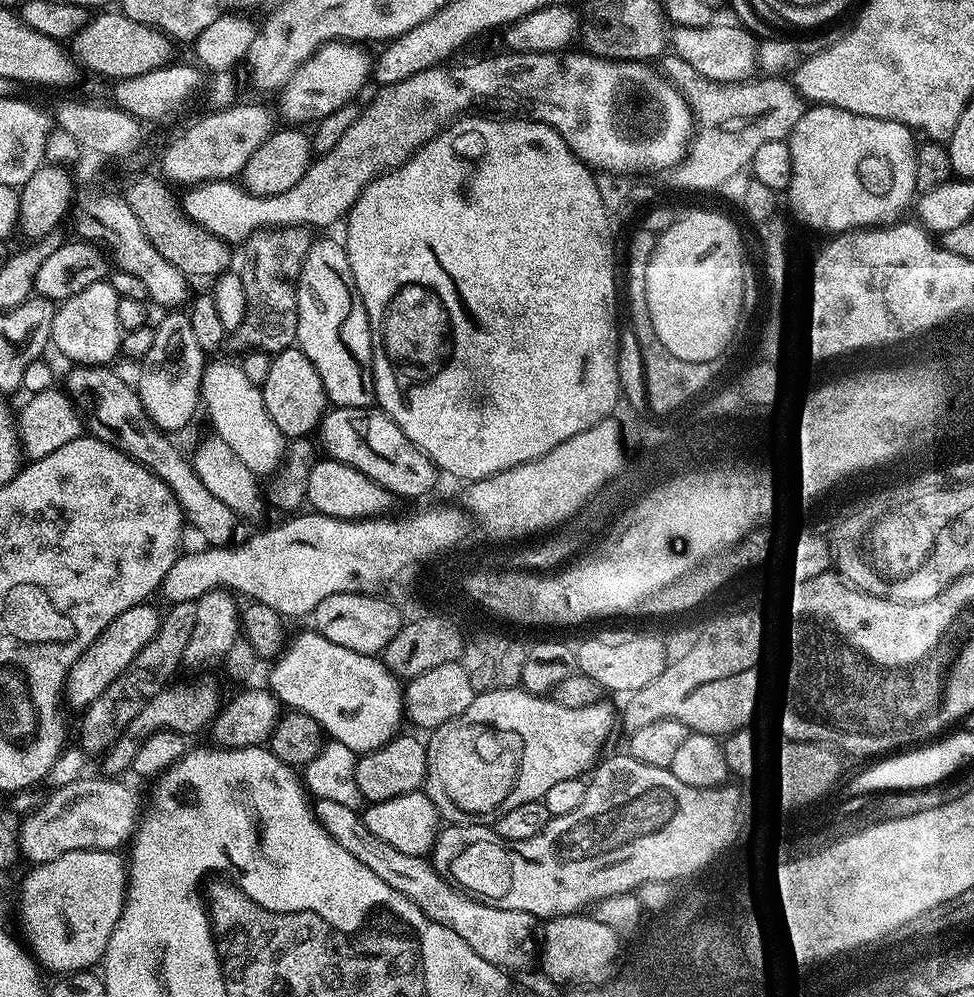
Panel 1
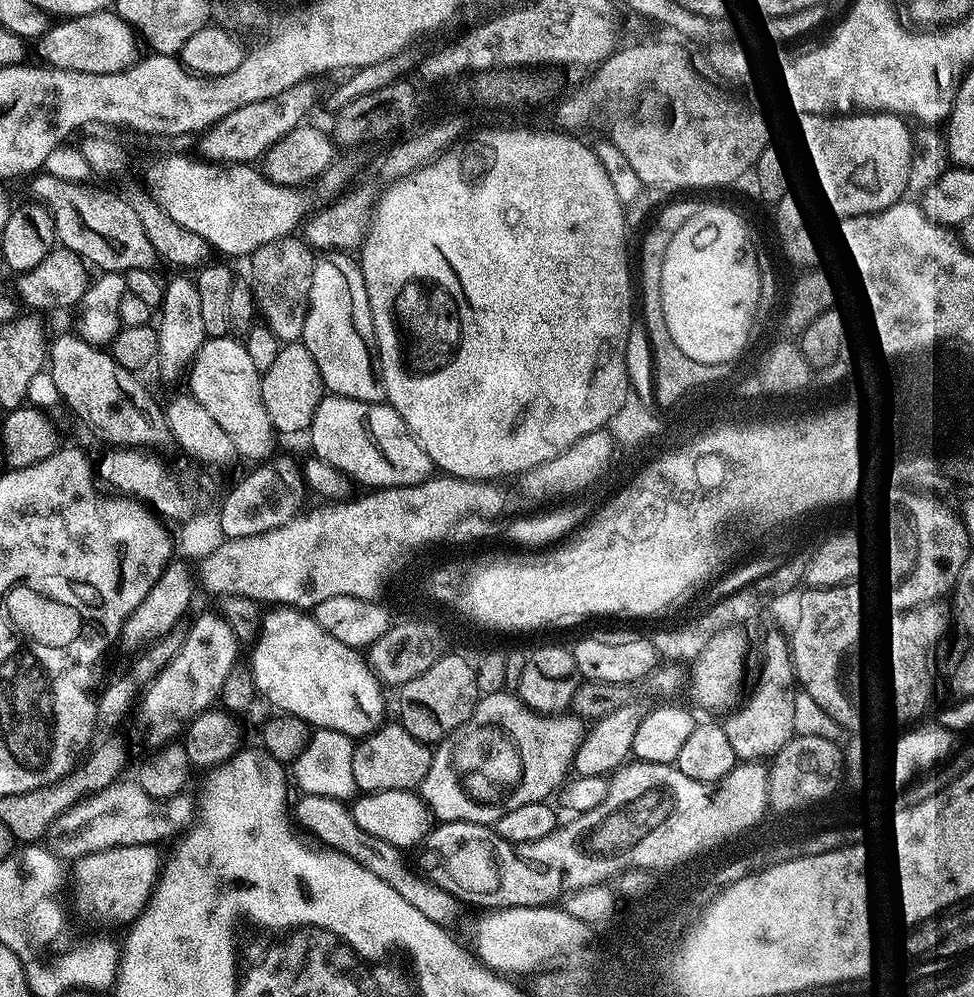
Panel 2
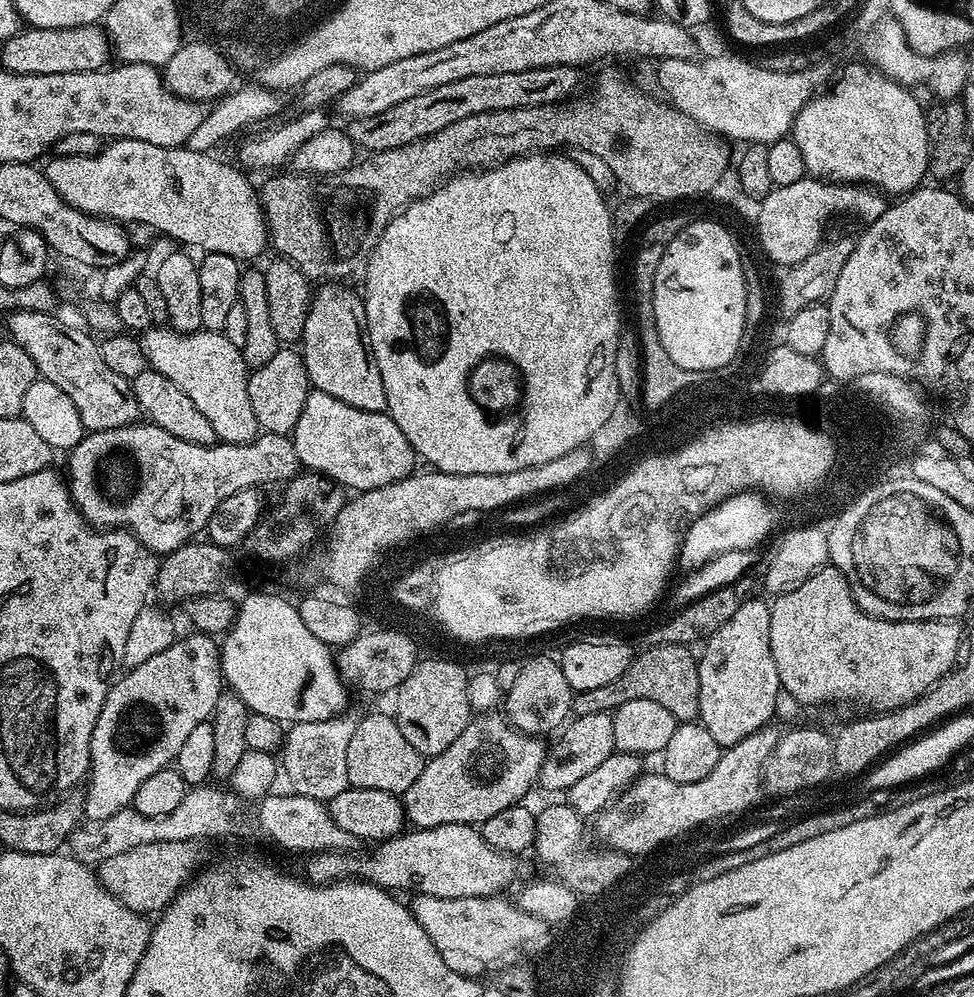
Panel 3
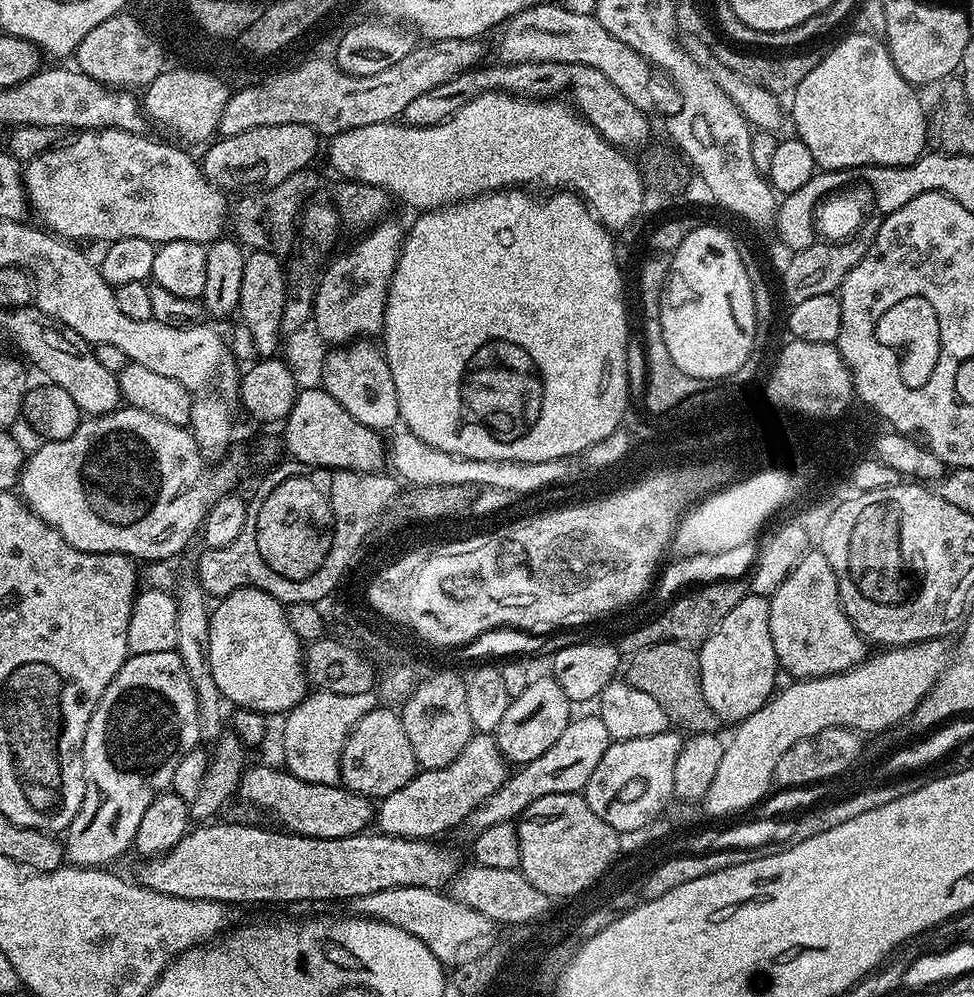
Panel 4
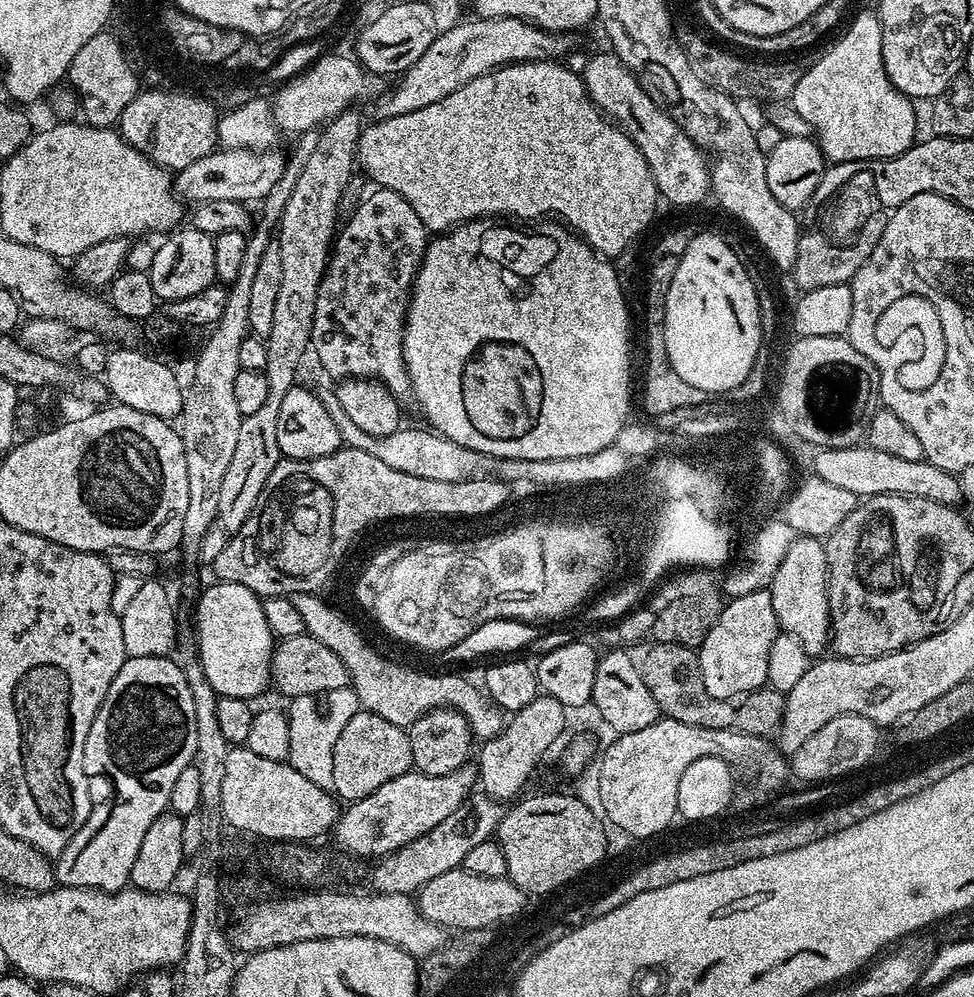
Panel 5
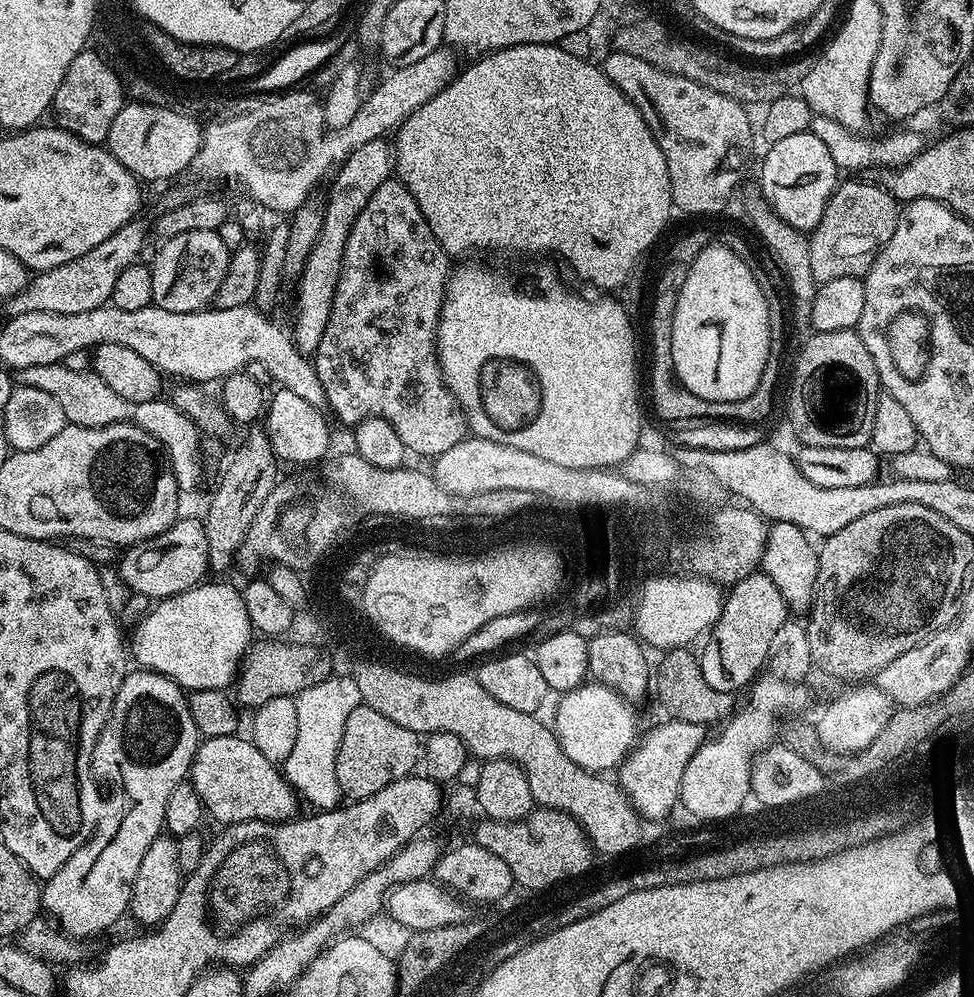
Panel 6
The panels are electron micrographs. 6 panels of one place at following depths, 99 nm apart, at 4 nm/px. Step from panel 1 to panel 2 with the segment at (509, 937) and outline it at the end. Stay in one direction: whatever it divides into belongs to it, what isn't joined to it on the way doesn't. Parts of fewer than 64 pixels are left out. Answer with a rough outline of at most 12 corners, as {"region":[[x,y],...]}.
{"region":[[307,794],[294,820],[323,847],[378,874],[430,922],[457,900],[405,853],[366,834],[345,801]]}

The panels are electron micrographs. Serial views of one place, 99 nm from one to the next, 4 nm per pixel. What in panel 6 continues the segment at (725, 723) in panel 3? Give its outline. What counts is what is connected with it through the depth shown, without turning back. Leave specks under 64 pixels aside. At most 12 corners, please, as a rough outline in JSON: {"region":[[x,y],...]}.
{"region":[[765,572],[727,589],[699,653],[714,690],[747,689],[789,606]]}

